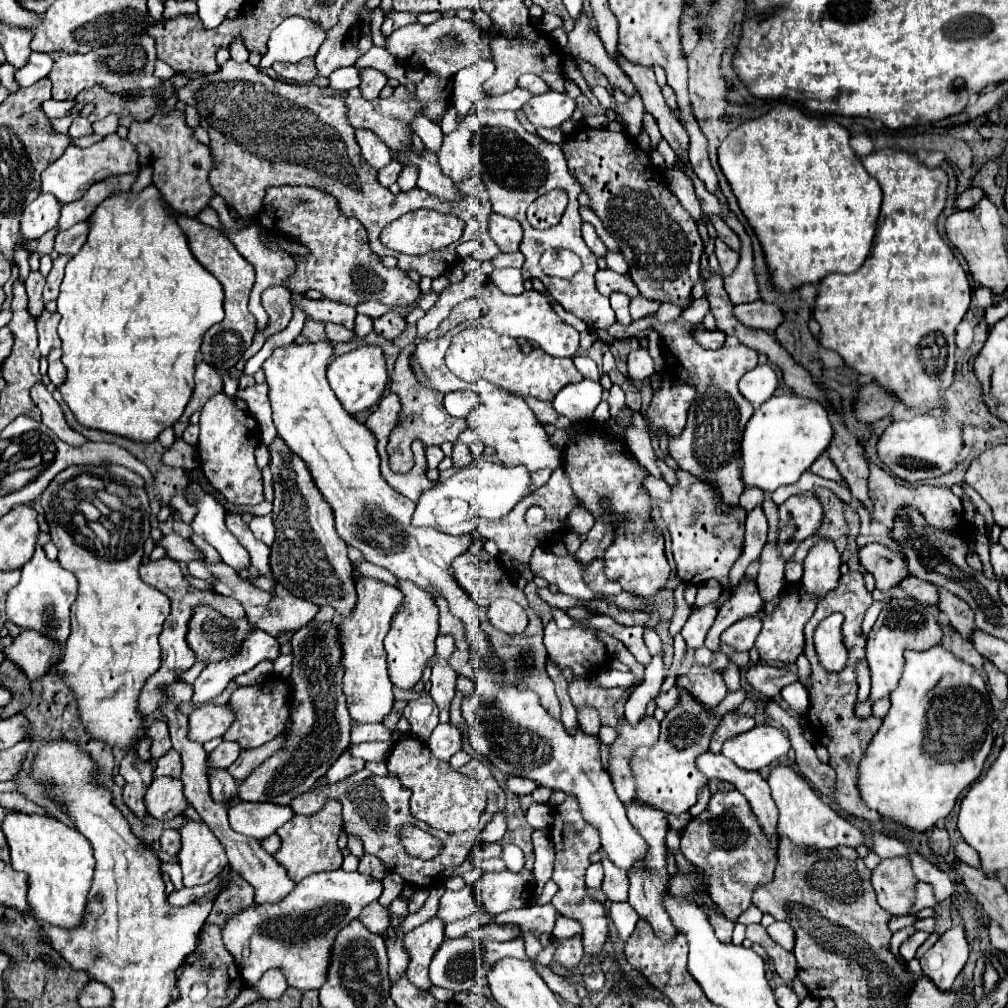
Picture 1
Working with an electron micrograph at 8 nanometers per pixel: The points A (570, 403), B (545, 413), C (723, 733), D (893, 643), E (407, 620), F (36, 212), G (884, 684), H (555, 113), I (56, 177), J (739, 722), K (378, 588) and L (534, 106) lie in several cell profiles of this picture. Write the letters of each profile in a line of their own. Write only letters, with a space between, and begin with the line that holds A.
A
B
C J
D G
E
F
H L
I
K

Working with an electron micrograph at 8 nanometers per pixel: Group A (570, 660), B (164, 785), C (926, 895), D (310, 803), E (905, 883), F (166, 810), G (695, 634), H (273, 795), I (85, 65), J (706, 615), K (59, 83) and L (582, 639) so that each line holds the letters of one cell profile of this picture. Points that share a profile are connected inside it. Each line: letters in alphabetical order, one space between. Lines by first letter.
A L
B F
C
D
E
G J
H
I K

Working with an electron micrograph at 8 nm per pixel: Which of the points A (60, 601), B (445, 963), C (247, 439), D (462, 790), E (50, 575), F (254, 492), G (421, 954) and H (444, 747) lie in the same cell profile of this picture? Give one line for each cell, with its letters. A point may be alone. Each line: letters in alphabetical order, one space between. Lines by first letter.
A E
B
C F
D
G
H

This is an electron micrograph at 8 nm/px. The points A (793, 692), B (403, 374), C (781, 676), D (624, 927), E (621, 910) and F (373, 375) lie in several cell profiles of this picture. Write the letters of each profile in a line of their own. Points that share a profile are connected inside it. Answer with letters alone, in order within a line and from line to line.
A
B
C
D E
F

